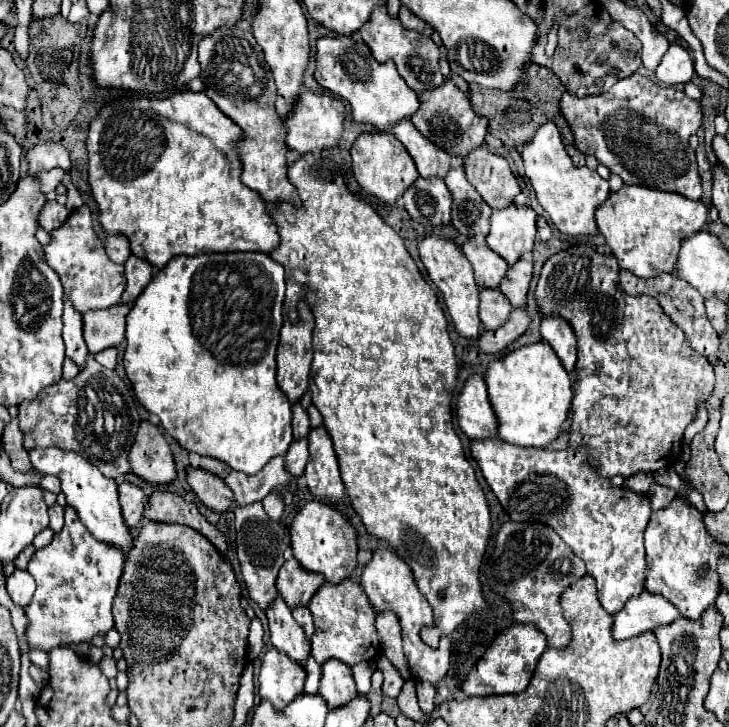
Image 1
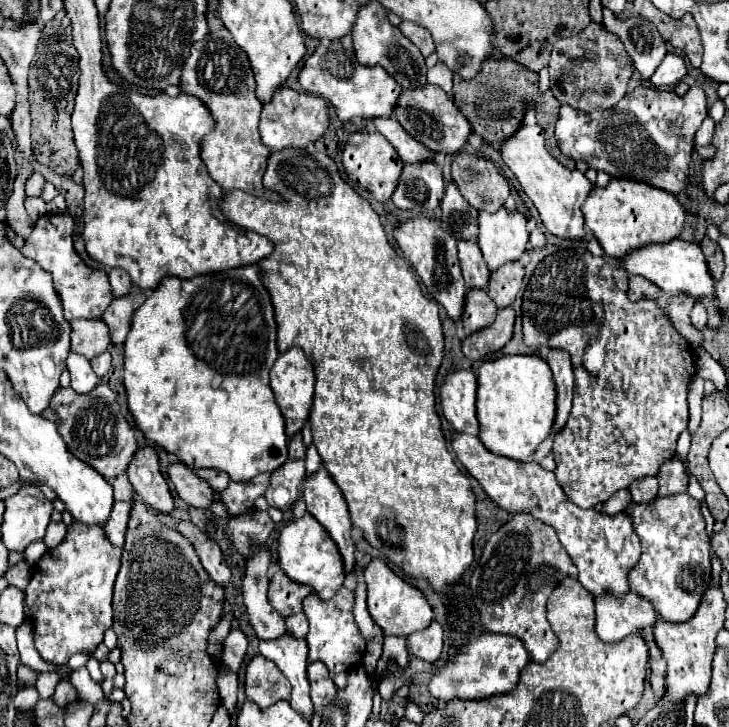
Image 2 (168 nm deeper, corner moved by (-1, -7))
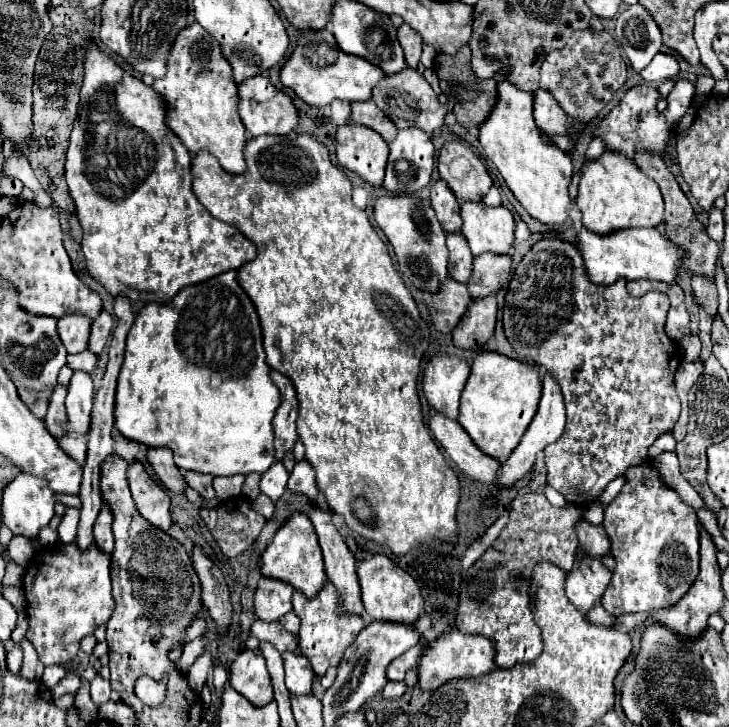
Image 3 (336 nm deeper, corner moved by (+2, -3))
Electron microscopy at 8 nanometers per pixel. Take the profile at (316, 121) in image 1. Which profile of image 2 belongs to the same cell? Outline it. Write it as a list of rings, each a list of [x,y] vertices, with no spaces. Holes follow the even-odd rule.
[[[279,87],[275,95],[271,97],[269,103],[265,103],[259,119],[259,133],[261,141],[271,149],[271,151],[281,151],[285,147],[307,147],[315,143],[325,129],[329,127],[329,107],[327,101],[315,95],[305,95],[297,93],[289,87]]]

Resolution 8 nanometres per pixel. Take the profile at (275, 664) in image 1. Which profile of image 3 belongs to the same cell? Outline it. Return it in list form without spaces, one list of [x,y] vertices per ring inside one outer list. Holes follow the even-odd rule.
[[[244,649],[230,665],[230,685],[254,705],[274,701],[274,689],[260,649]]]

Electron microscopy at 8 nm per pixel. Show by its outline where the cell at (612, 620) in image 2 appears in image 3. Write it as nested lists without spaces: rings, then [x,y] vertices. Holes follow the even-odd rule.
[[[584,563],[580,571],[572,567],[566,579],[566,595],[576,609],[588,613],[596,603],[602,601],[602,593],[612,581],[612,571],[602,563]]]

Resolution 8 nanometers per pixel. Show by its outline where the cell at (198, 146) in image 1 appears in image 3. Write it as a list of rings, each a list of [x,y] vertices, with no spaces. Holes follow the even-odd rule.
[[[88,39],[86,41],[86,55],[84,55],[84,83],[82,83],[82,89],[80,89],[80,111],[78,111],[78,117],[76,117],[72,135],[70,135],[68,153],[66,153],[66,183],[68,183],[70,195],[74,199],[76,213],[78,213],[80,225],[82,225],[82,233],[84,233],[80,245],[82,245],[82,251],[84,251],[84,257],[86,257],[88,273],[94,275],[94,279],[100,281],[112,295],[120,295],[120,293],[128,295],[134,305],[144,305],[144,303],[150,303],[150,301],[166,303],[182,287],[200,283],[204,279],[210,279],[210,277],[220,275],[220,273],[230,271],[230,269],[238,269],[238,267],[242,267],[244,263],[252,261],[258,255],[256,245],[250,239],[246,239],[234,225],[222,223],[222,221],[214,219],[210,213],[204,213],[200,201],[196,199],[196,195],[192,191],[192,173],[190,173],[192,155],[184,147],[184,143],[178,139],[178,135],[168,127],[166,119],[168,119],[168,107],[166,107],[166,101],[160,99],[160,93],[156,93],[152,87],[144,85],[140,79],[132,77],[130,73],[122,71],[104,51],[100,51],[94,45],[94,41]]]

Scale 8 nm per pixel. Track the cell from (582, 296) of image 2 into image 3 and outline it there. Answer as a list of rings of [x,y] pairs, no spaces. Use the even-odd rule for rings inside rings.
[[[542,239],[542,241],[538,241],[524,255],[524,259],[518,263],[518,267],[514,271],[514,277],[512,277],[510,285],[508,285],[508,293],[506,293],[506,301],[504,301],[504,331],[506,331],[506,337],[508,337],[510,345],[514,347],[514,351],[516,351],[520,361],[532,361],[532,363],[538,363],[540,367],[544,365],[544,369],[548,373],[552,373],[558,379],[560,387],[562,387],[564,401],[566,401],[566,415],[568,415],[566,431],[556,443],[550,443],[544,449],[544,453],[546,453],[548,485],[554,487],[558,493],[562,493],[574,505],[594,503],[604,493],[604,489],[606,489],[606,485],[610,481],[614,481],[618,475],[624,475],[630,467],[646,463],[648,461],[648,447],[662,433],[672,431],[674,423],[680,417],[680,399],[678,399],[678,393],[676,393],[676,387],[674,387],[676,371],[670,369],[672,355],[678,355],[678,353],[674,349],[676,343],[672,339],[668,339],[668,335],[664,333],[668,309],[670,309],[670,301],[668,301],[668,295],[664,295],[664,293],[646,293],[646,295],[642,295],[638,299],[630,297],[626,290],[626,279],[618,279],[612,285],[596,285],[596,283],[592,283],[588,279],[588,271],[584,267],[584,259],[582,259],[578,247],[574,243],[566,243],[562,239]]]

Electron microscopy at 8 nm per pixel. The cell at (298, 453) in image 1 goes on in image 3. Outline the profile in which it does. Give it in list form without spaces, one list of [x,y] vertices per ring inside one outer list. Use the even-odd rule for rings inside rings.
[[[278,461],[278,463],[274,463],[274,465],[262,475],[260,491],[262,491],[264,495],[268,495],[272,501],[278,501],[278,499],[284,495],[284,491],[286,491],[288,477],[290,477],[290,473],[288,473],[286,467]]]

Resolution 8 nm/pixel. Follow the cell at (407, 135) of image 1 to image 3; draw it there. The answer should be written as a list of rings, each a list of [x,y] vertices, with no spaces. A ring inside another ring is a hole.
[[[368,101],[368,103],[352,103],[352,121],[374,129],[388,143],[392,143],[396,139],[396,133],[398,133],[396,125],[376,107],[374,101]]]

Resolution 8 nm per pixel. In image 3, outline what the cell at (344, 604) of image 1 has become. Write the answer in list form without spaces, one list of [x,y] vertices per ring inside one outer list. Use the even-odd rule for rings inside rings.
[[[330,581],[322,587],[322,591],[314,599],[308,599],[304,593],[296,591],[294,597],[292,597],[292,605],[294,605],[294,613],[302,621],[300,623],[300,633],[298,633],[300,651],[312,663],[314,673],[318,677],[322,677],[328,671],[328,667],[338,667],[338,663],[340,663],[346,647],[354,643],[356,635],[366,627],[366,623],[364,623],[364,619],[360,615],[338,613],[340,599],[338,599],[336,587]]]

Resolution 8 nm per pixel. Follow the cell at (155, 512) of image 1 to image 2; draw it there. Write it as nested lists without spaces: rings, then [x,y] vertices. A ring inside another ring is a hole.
[[[179,521],[177,531],[191,541],[191,545],[195,547],[205,571],[215,581],[215,585],[227,587],[227,583],[231,579],[231,569],[227,567],[219,545],[215,541],[211,541],[209,537],[205,537],[191,521]]]

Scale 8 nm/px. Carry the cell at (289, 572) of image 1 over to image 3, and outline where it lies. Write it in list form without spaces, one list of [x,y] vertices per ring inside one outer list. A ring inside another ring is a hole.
[[[260,577],[256,595],[254,595],[254,609],[256,617],[262,621],[278,621],[282,615],[292,611],[292,593],[296,589],[280,579]]]

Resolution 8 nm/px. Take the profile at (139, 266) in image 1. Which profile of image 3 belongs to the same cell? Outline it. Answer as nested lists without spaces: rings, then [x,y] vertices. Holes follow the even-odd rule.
[[[100,313],[98,319],[92,321],[92,333],[90,333],[90,351],[96,351],[96,355],[100,355],[100,351],[104,349],[110,333],[114,327],[114,317],[110,313]]]

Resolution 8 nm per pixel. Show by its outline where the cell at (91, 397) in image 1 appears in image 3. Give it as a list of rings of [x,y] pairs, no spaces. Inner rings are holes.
[[[58,385],[50,397],[50,407],[48,407],[48,415],[46,415],[46,427],[54,437],[62,437],[66,435],[66,423],[68,423],[68,415],[64,409],[64,397],[66,397],[66,387]]]

